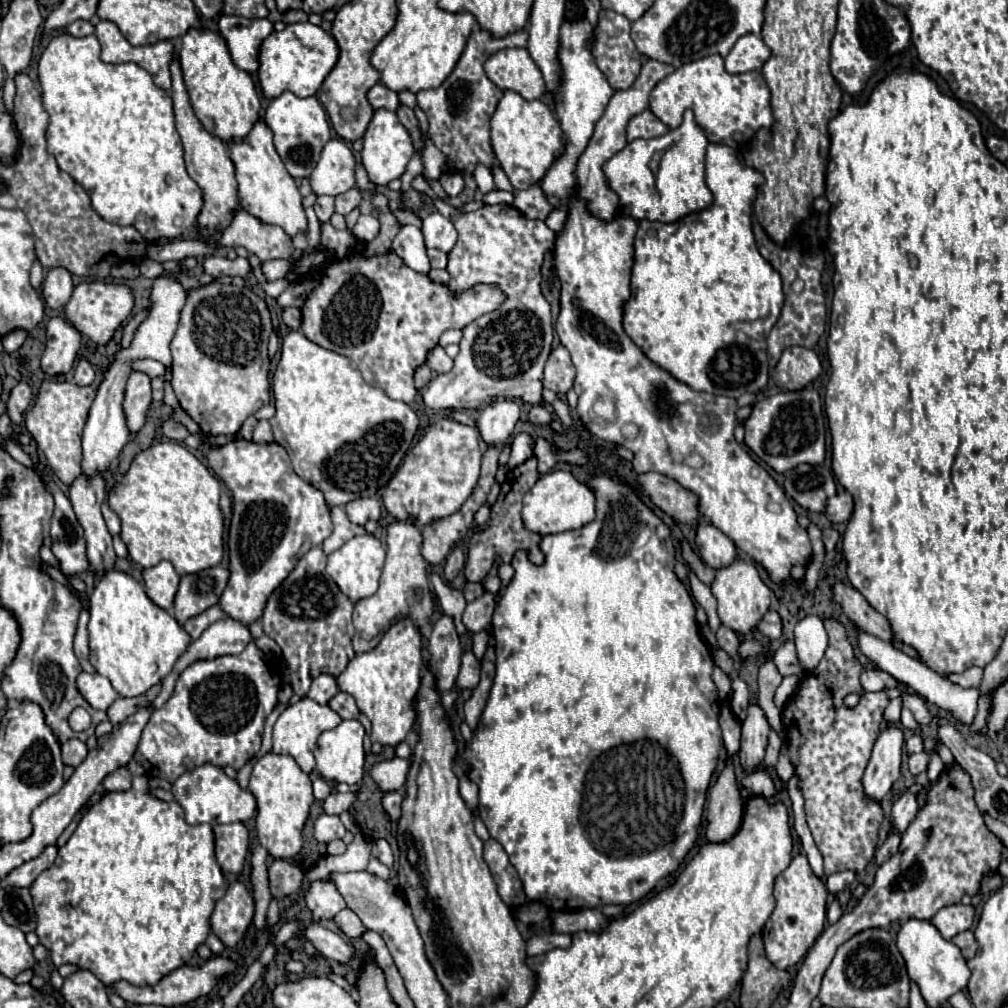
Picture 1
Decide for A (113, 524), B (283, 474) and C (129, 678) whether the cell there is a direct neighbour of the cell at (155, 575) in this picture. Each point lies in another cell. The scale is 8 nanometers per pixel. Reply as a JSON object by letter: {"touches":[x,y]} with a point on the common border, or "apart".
{"A":"apart","B":"apart","C":{"touches":[151,599]}}

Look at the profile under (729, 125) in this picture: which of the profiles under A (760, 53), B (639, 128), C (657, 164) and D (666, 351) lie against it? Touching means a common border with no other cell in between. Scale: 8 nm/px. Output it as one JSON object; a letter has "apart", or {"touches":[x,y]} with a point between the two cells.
{"A":{"touches":[738,73]},"B":{"touches":[659,118]},"C":{"touches":[695,121]},"D":{"touches":[727,145]}}

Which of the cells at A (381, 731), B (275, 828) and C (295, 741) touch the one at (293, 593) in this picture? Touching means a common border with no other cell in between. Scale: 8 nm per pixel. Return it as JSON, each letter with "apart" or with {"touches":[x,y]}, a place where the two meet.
{"A":{"touches":[345,666]},"B":{"touches":[265,753]},"C":{"touches":[279,716]}}

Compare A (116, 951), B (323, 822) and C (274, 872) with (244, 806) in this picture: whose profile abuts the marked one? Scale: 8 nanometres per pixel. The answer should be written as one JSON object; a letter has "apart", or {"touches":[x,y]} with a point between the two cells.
{"A":{"touches":[185,818]},"B":"apart","C":"apart"}

